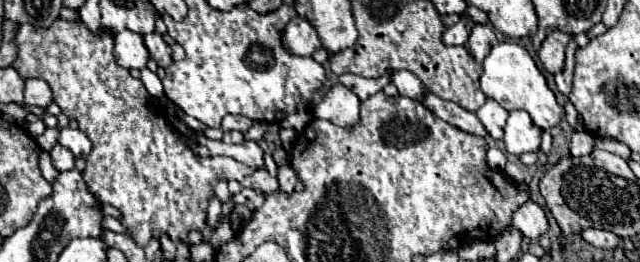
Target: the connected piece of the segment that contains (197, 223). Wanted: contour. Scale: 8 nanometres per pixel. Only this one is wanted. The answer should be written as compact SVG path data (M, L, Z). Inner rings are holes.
M58 18L58 22L46 30L22 26L16 34L16 46L16 72L24 80L42 78L48 82L54 94L54 102L68 118L76 118L80 130L90 138L92 152L86 160L88 166L84 170L84 180L90 192L94 192L102 204L110 204L122 210L124 218L120 222L130 230L136 244L146 246L152 236L160 238L162 234L168 234L174 242L186 242L186 234L190 230L202 230L204 226L208 200L214 196L216 180L242 180L254 172L254 168L236 162L234 158L198 158L188 146L184 146L178 132L166 119L164 104L150 96L144 84L132 78L126 68L114 62L114 40L110 34L94 36L82 22L64 22Z

